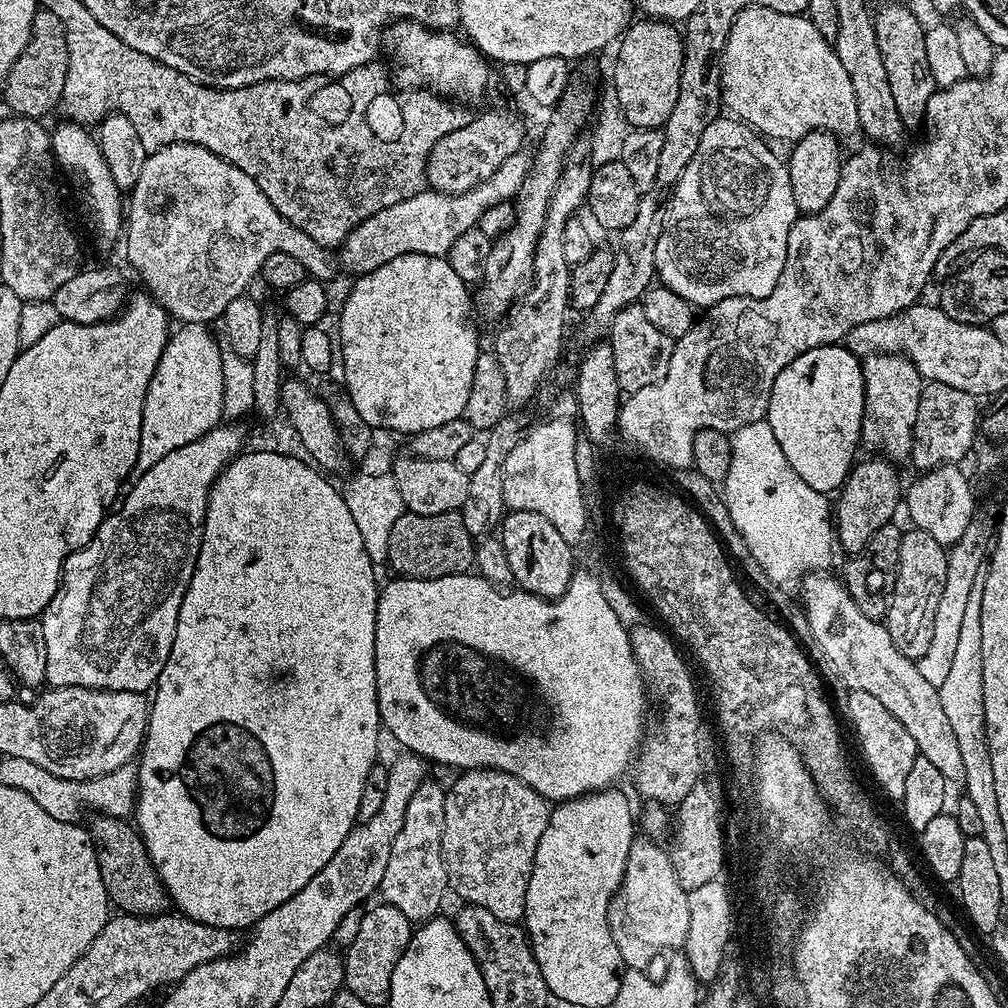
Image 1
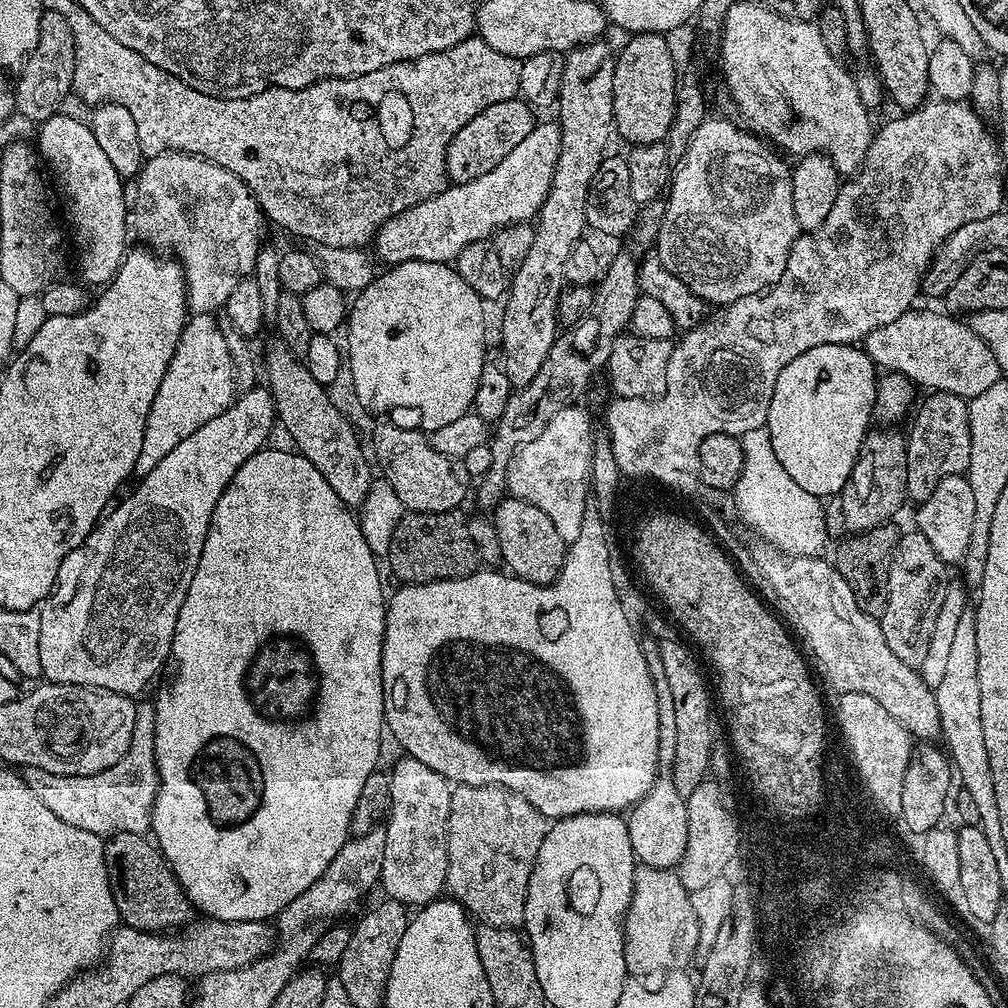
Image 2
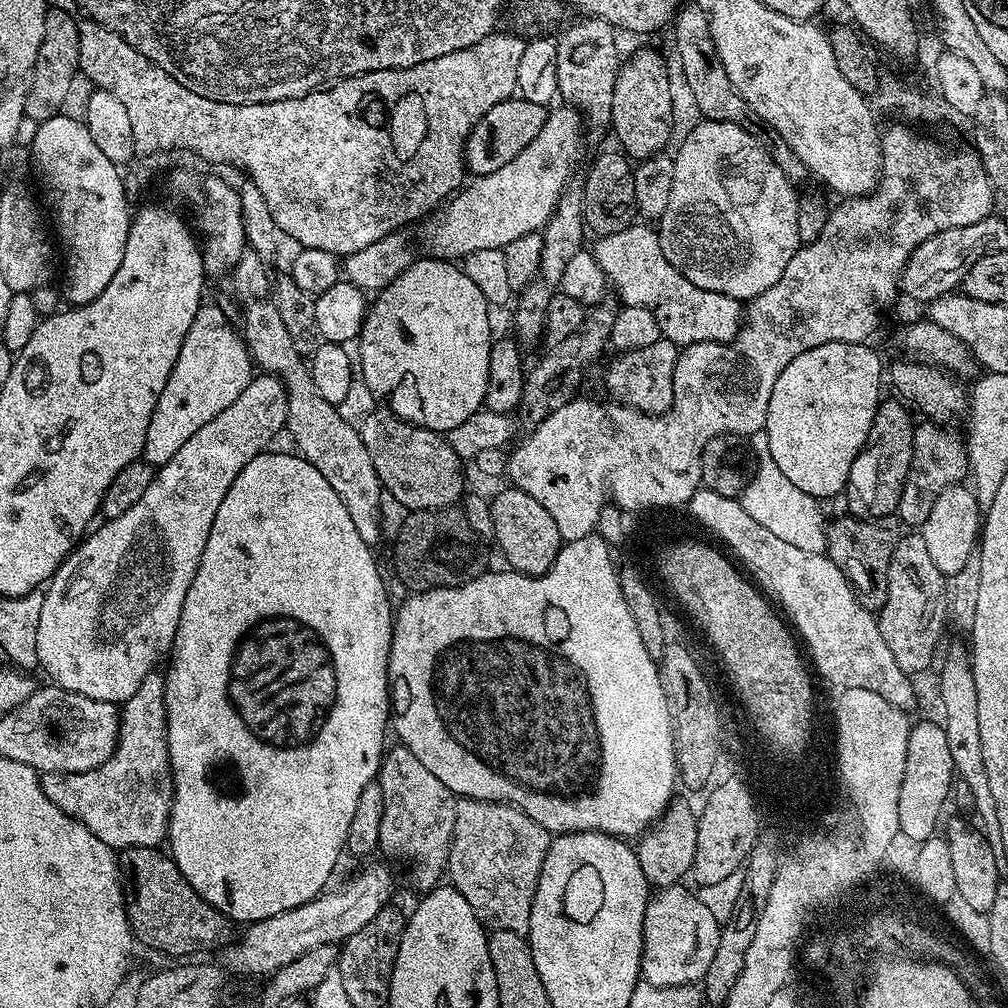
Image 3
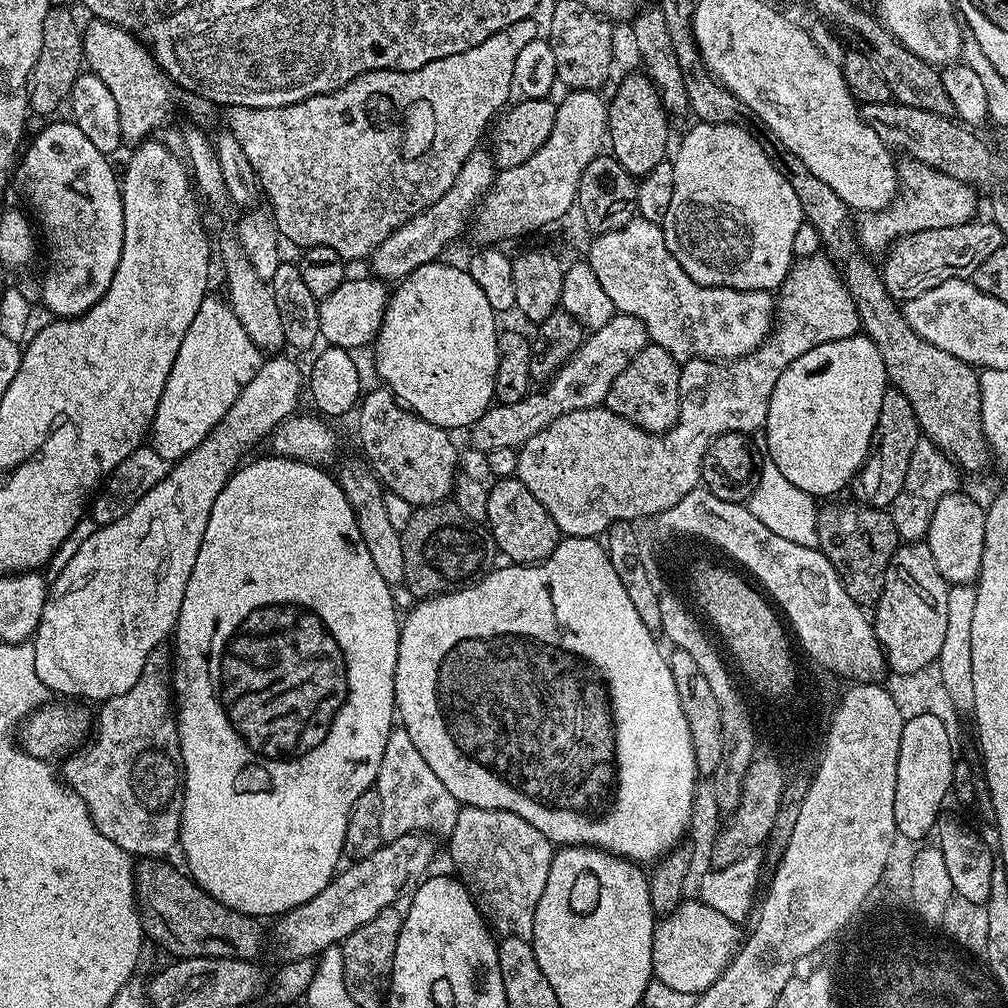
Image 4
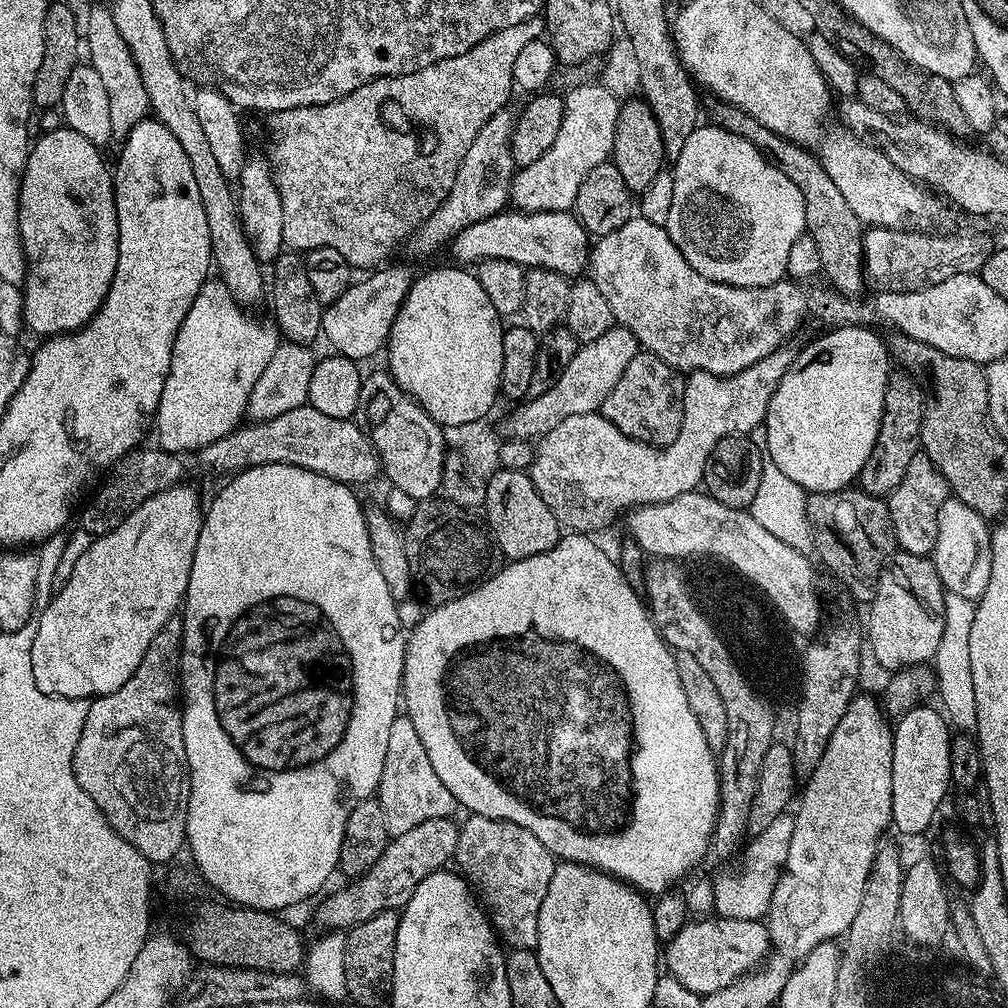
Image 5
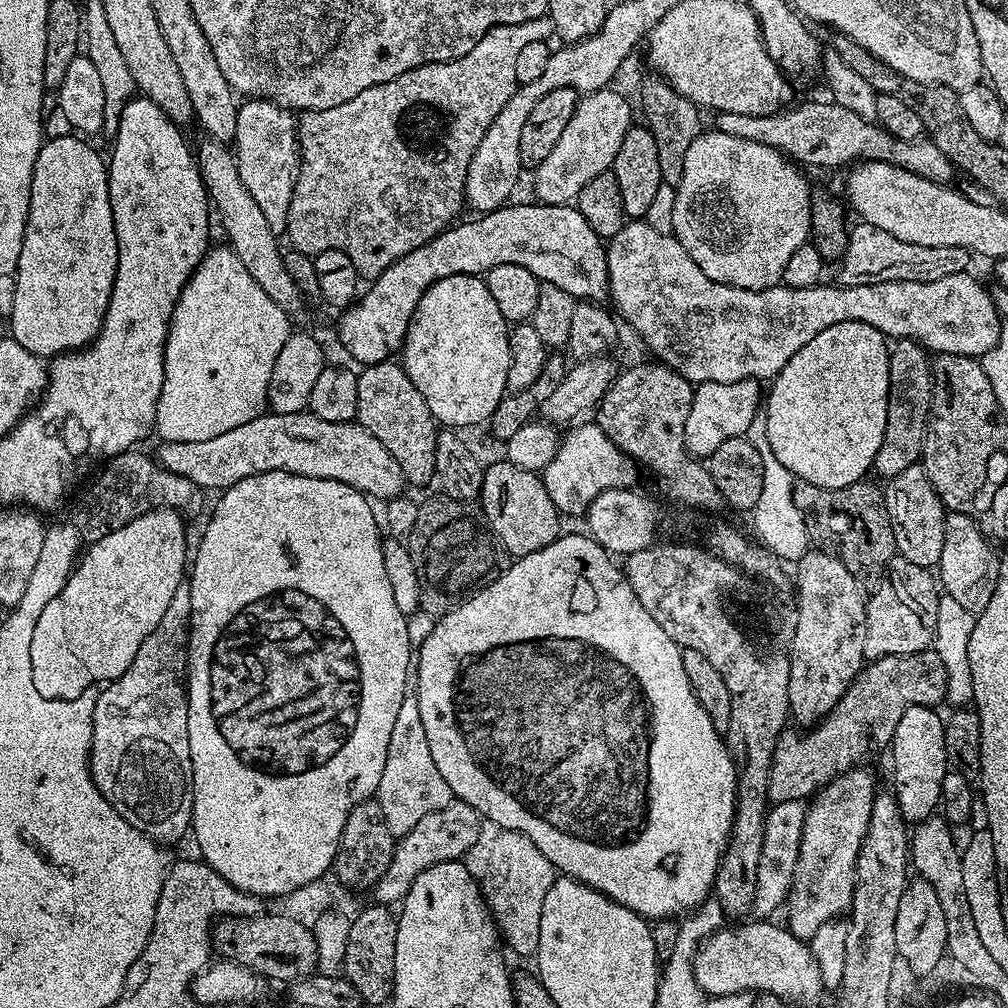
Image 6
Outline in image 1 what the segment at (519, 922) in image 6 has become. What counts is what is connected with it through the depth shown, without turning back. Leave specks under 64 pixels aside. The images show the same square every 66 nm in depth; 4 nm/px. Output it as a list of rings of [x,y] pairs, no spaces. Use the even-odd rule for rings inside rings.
[[[473,768],[464,770],[459,773],[460,776],[449,787],[444,794],[446,802],[446,810],[444,811],[444,825],[442,826],[442,858],[446,866],[446,874],[448,875],[448,887],[454,893],[457,892],[461,896],[464,904],[477,904],[486,910],[490,910],[490,914],[494,914],[494,918],[502,918],[513,922],[523,921],[524,911],[526,910],[526,886],[530,882],[530,874],[534,866],[534,854],[538,846],[538,838],[542,838],[542,830],[546,830],[546,822],[548,821],[548,813],[550,811],[549,801],[539,796],[534,789],[526,786],[526,782],[522,782],[518,778],[514,778],[514,774],[506,774],[499,772],[493,768]]]

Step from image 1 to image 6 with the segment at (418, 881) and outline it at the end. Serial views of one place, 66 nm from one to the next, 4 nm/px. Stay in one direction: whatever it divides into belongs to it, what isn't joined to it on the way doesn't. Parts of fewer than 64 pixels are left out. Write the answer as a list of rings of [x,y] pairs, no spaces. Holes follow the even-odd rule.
[[[405,695],[402,706],[398,706],[398,718],[386,750],[386,766],[374,799],[382,806],[382,818],[386,818],[393,838],[405,836],[418,826],[420,819],[426,818],[426,814],[442,810],[442,806],[454,799],[450,786],[446,786],[446,778],[438,774],[438,766],[434,766],[434,758],[430,758],[430,742],[426,742],[426,729],[422,727],[422,714],[418,714],[415,695]]]

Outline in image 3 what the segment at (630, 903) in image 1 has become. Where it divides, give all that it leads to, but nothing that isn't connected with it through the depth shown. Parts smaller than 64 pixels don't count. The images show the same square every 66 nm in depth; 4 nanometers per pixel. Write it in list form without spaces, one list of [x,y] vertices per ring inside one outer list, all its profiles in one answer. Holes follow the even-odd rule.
[[[679,882],[661,887],[646,906],[640,975],[647,983],[659,988],[677,988],[703,981],[718,947],[721,921],[706,906],[702,906],[695,891],[687,892],[683,886]]]

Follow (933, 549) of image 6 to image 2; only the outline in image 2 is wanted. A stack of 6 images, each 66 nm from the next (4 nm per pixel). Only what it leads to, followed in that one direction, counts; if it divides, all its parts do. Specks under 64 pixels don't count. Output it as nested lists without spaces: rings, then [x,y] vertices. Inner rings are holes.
[[[929,391],[924,401],[919,401],[915,409],[916,421],[912,429],[907,429],[906,439],[908,449],[906,450],[906,486],[908,487],[908,500],[922,502],[930,498],[934,486],[942,482],[942,478],[959,476],[967,473],[970,466],[970,422],[968,421],[968,400],[955,396],[948,392]]]

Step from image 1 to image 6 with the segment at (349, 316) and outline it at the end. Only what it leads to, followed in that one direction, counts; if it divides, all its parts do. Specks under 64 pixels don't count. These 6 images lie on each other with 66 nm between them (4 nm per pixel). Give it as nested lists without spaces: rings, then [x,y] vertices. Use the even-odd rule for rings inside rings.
[[[452,276],[442,278],[440,281],[434,282],[421,295],[421,300],[417,304],[417,308],[413,312],[412,320],[409,322],[408,332],[405,334],[404,344],[402,347],[402,367],[404,373],[410,378],[410,382],[414,382],[414,386],[418,386],[418,394],[422,394],[422,398],[426,398],[426,406],[430,406],[430,414],[436,419],[437,425],[443,426],[445,429],[463,430],[471,424],[480,424],[491,421],[494,410],[498,406],[498,402],[504,399],[506,395],[506,370],[510,370],[510,342],[508,341],[509,321],[502,318],[502,310],[498,310],[498,306],[494,303],[494,298],[490,295],[487,283],[480,276]]]

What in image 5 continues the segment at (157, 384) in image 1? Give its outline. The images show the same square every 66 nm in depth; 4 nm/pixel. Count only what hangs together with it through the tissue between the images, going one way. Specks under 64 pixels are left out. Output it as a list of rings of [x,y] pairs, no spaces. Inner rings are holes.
[[[209,278],[198,298],[194,298],[176,335],[170,374],[166,378],[154,421],[154,432],[156,428],[156,436],[160,439],[157,440],[159,447],[165,452],[199,453],[210,442],[216,442],[218,438],[233,432],[245,419],[254,382],[258,382],[262,370],[266,370],[270,358],[274,358],[274,350],[282,343],[282,337],[271,323],[268,325],[260,320],[251,320],[244,312],[247,311],[232,297],[232,291],[219,278]]]

